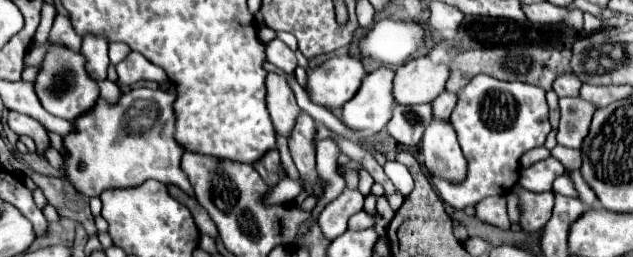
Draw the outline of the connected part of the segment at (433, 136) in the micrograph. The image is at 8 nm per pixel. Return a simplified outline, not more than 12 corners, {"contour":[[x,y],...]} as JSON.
{"contour":[[432,117],[422,135],[430,173],[454,183],[466,159],[450,121]]}

